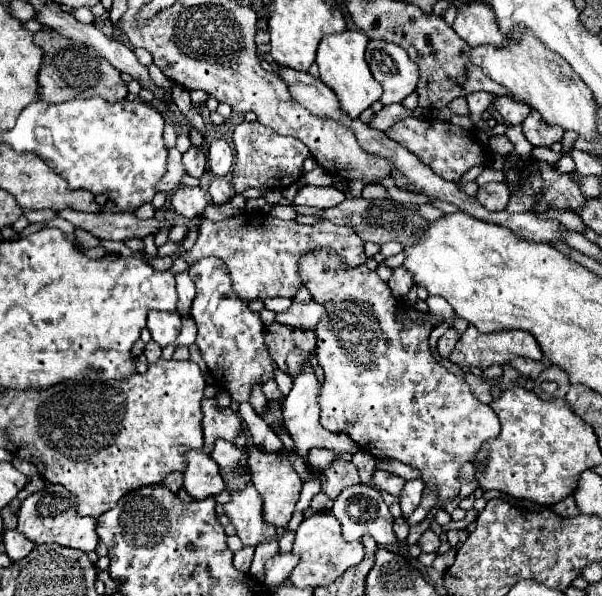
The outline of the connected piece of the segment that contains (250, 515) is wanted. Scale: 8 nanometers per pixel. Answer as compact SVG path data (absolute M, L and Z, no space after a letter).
M251 482L241 490L229 490L229 494L231 500L223 508L245 546L255 546L275 536L275 526L263 520L263 500Z

